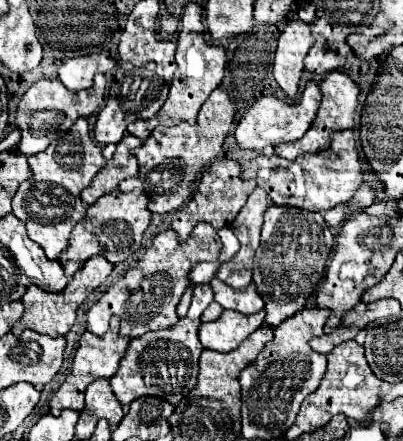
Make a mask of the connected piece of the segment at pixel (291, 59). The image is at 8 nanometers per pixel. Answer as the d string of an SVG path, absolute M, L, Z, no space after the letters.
M300 19L288 21L286 29L278 37L278 49L274 57L274 79L290 99L294 99L298 93L304 57L312 45L314 39L310 35L310 27Z

